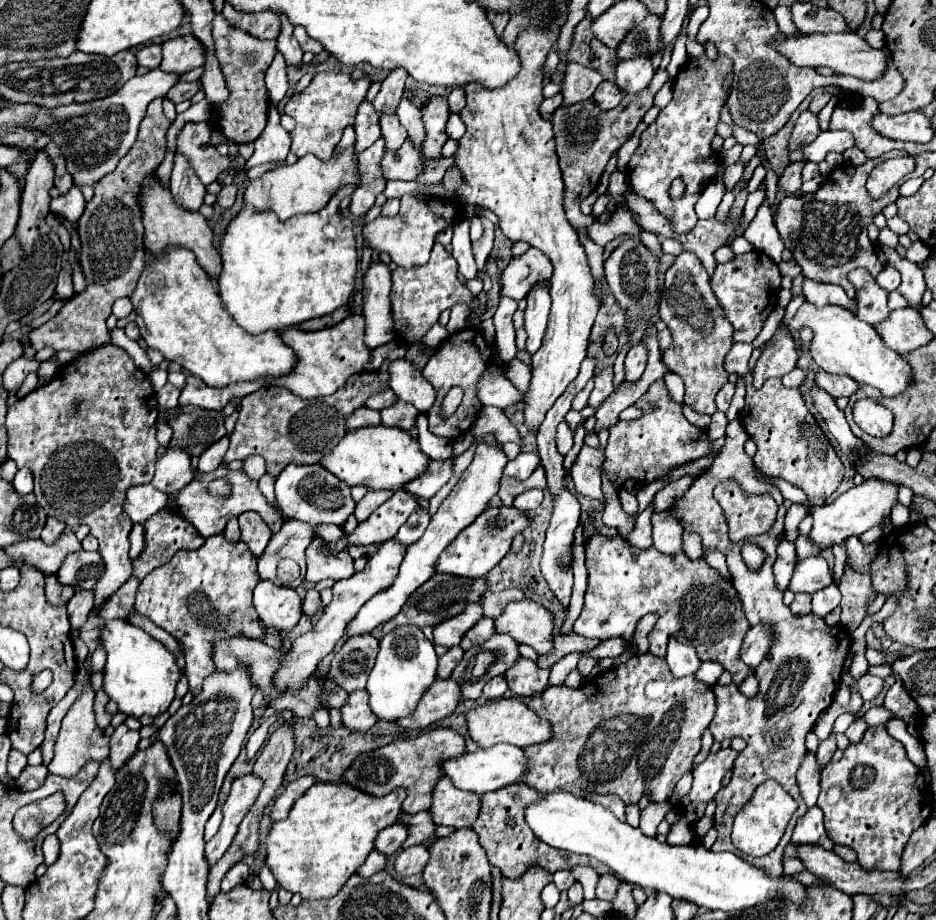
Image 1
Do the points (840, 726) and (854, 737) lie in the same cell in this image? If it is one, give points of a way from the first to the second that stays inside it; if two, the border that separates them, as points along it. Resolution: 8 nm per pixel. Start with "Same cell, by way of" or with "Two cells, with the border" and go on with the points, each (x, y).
Two cells, with the border (845, 733), (845, 731), (859, 716)

